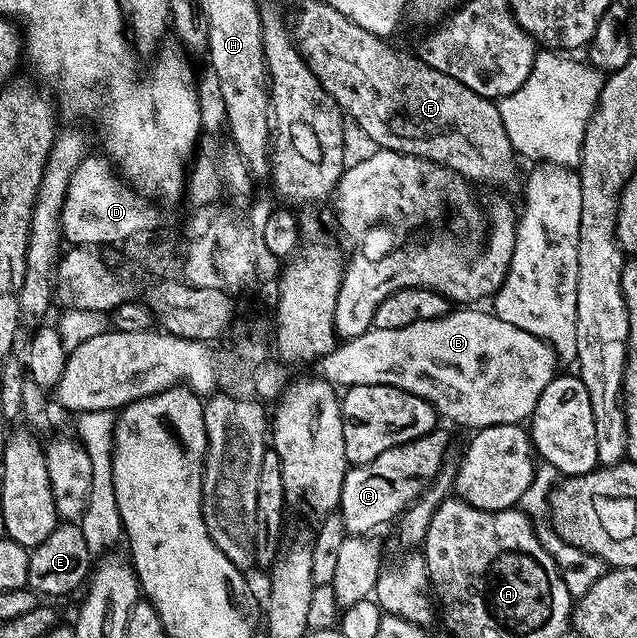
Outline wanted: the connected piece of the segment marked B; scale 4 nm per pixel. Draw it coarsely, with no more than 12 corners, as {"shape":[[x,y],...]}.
{"shape":[[479,309],[371,327],[321,357],[468,430],[521,424],[558,375],[535,334]]}

